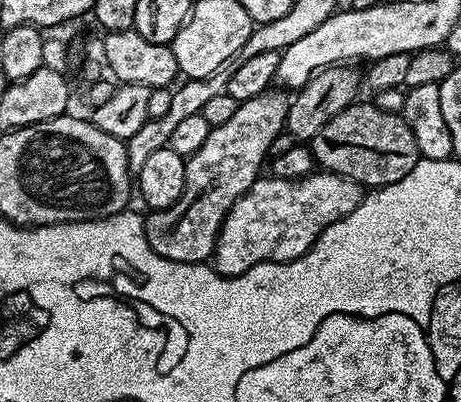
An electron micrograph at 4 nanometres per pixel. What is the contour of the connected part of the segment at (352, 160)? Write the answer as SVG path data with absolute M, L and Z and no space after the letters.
M355 101L341 110L332 121L324 125L324 129L310 141L310 148L315 162L323 169L331 171L336 175L344 176L346 179L354 180L366 189L377 189L387 187L400 177L408 177L420 158L416 137L412 137L412 129L408 129L406 120L401 115L384 113L372 101Z

